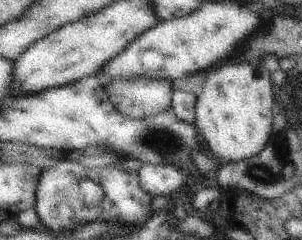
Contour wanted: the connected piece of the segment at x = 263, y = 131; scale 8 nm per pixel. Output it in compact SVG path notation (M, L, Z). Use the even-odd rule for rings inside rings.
M231 63L207 75L197 95L195 125L211 151L223 162L243 161L259 155L273 131L273 89L267 68Z

